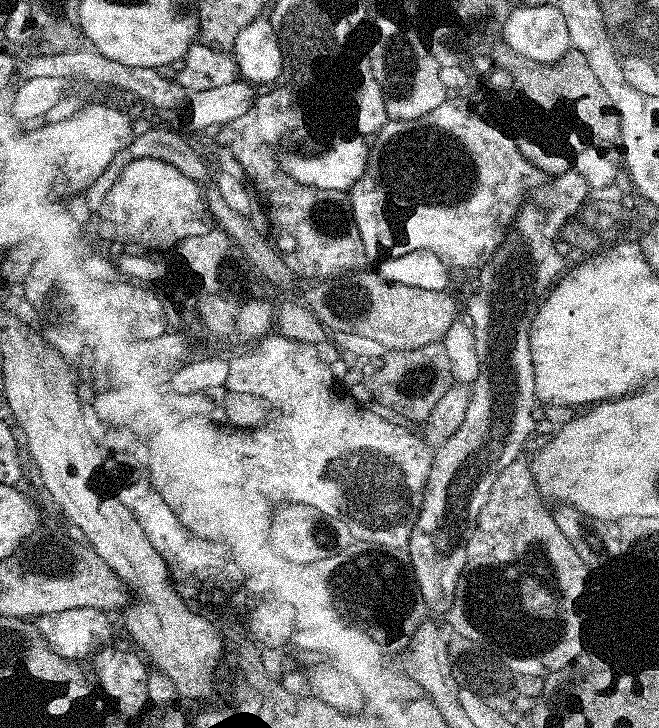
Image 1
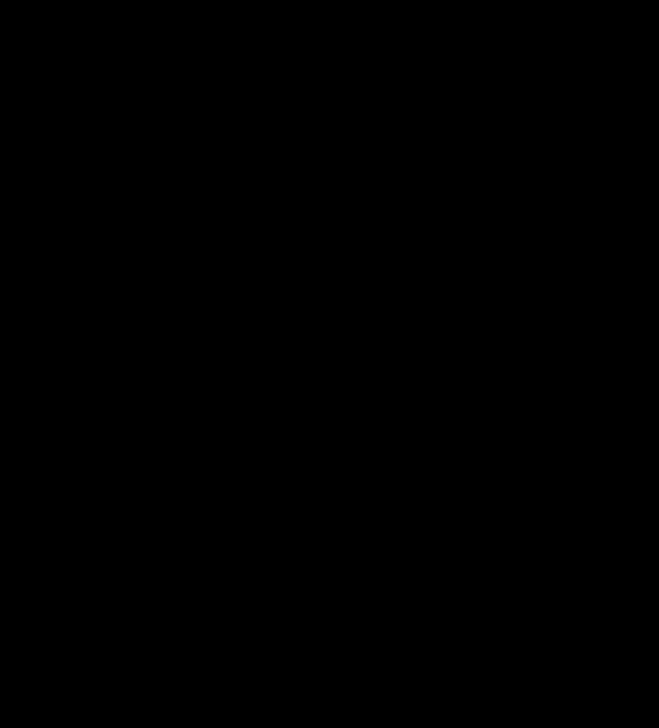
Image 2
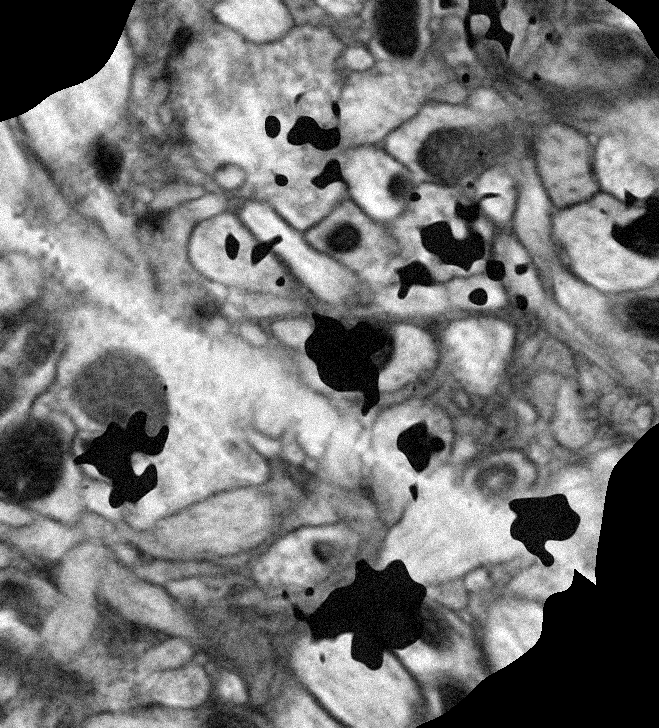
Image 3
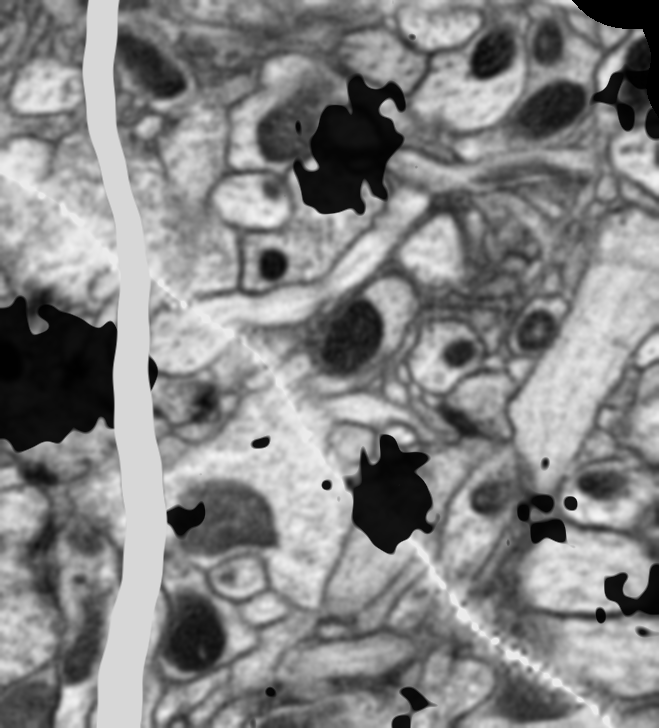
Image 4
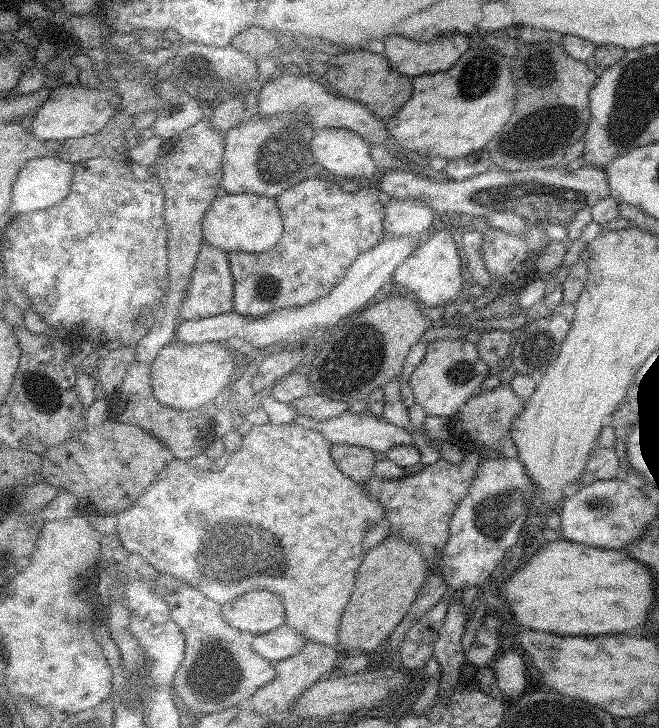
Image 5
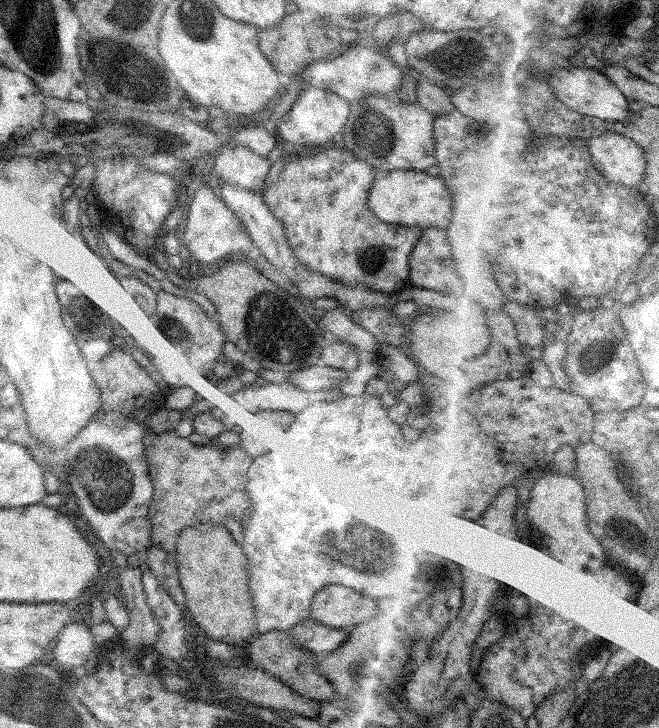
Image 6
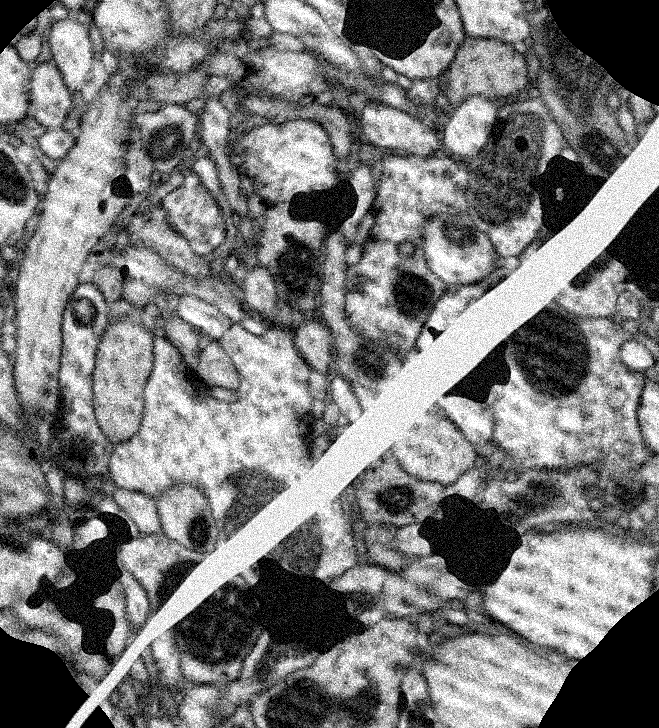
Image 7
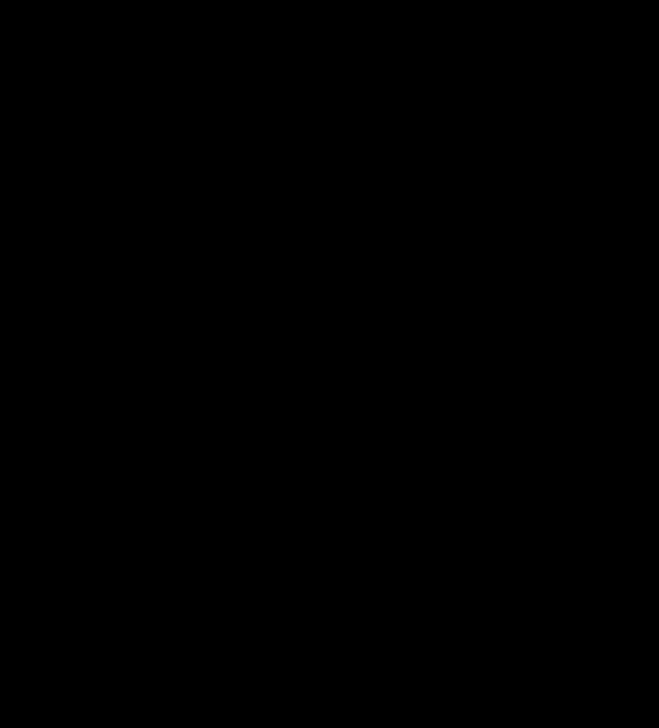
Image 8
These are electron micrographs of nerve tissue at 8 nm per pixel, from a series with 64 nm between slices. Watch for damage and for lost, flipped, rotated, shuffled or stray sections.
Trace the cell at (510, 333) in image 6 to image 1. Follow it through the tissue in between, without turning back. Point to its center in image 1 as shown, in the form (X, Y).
(411, 383)

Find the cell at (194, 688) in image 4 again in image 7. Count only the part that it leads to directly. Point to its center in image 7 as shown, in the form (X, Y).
(138, 606)

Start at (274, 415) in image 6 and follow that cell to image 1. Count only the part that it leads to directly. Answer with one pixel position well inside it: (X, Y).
(243, 409)

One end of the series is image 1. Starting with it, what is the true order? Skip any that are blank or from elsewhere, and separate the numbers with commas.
1, 7, 3, 4, 5, 6

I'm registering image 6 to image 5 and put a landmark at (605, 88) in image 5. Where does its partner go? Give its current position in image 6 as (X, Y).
(64, 16)

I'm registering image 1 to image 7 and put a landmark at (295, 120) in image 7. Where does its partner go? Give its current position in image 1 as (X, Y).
(126, 170)

